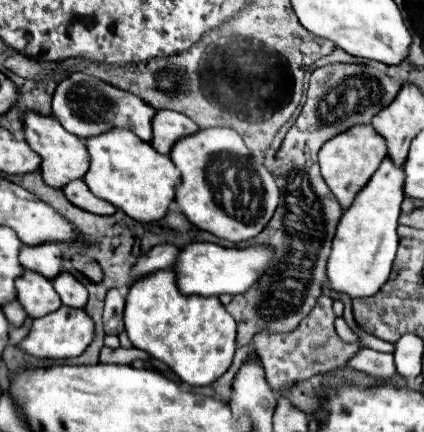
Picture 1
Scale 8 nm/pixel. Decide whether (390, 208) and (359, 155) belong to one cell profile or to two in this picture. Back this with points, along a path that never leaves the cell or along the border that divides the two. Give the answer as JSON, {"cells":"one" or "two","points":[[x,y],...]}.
{"cells":"two","points":[[343,211],[347,211],[350,208],[358,192],[368,184],[370,178],[372,178],[380,164],[387,157]]}

